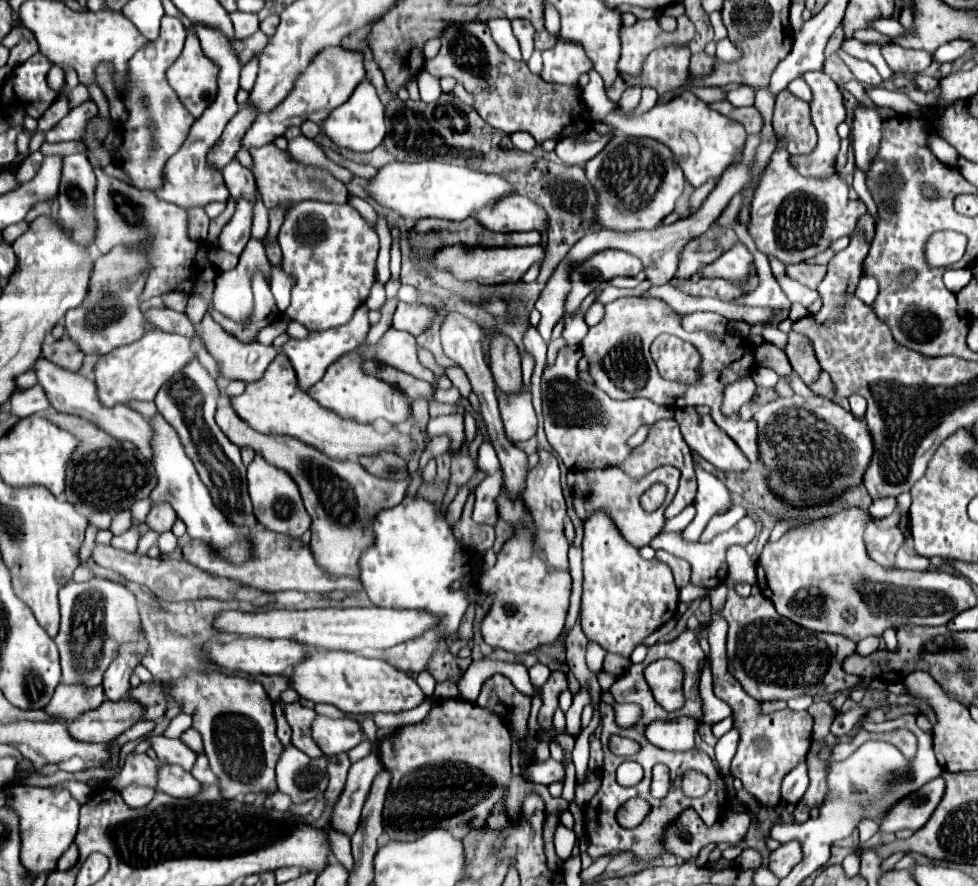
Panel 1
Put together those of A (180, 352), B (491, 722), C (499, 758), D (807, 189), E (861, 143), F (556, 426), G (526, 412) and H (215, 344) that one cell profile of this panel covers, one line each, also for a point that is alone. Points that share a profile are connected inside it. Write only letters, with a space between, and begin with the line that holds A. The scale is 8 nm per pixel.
A
B C
D
E
F
G
H

